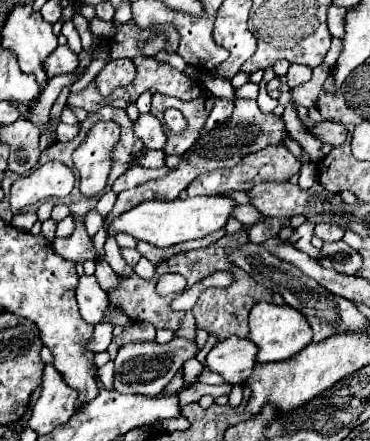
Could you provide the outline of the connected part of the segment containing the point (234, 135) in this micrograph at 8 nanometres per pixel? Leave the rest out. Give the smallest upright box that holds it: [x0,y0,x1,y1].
[105,99,317,229]

